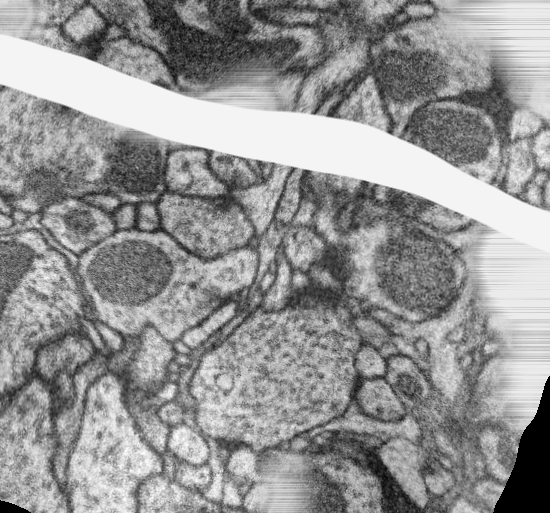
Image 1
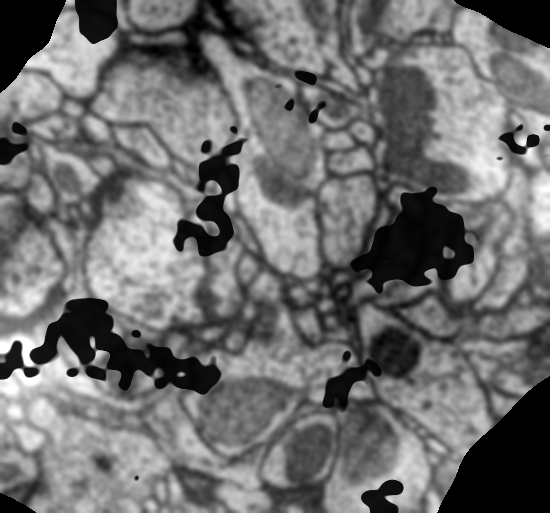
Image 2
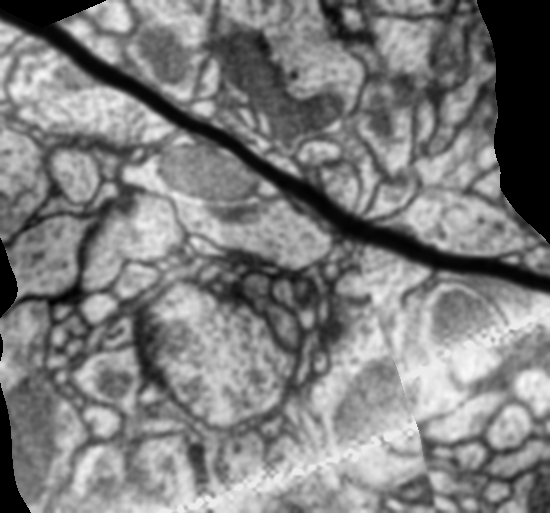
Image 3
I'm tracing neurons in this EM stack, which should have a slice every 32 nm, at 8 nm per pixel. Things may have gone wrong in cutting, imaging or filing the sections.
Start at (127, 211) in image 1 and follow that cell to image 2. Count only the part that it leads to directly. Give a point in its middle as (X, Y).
(342, 139)

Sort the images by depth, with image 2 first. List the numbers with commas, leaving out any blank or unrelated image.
2, 3, 1

